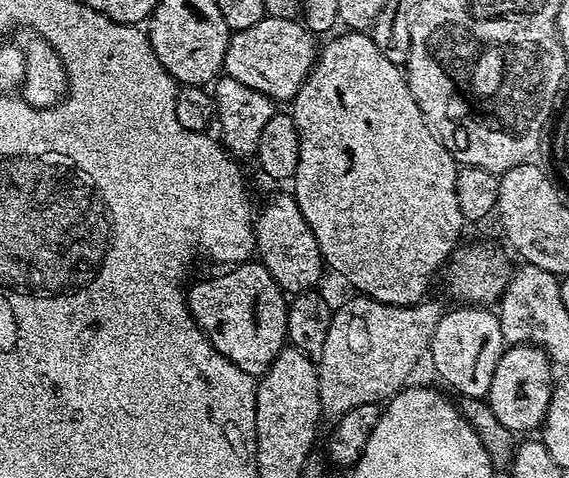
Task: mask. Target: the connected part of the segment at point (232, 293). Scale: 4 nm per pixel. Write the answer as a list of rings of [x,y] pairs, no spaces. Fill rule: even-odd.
[[[259,260],[238,262],[226,270],[229,270],[226,274],[210,282],[197,282],[188,287],[189,311],[220,354],[230,358],[243,372],[260,376],[287,346],[287,294]]]

